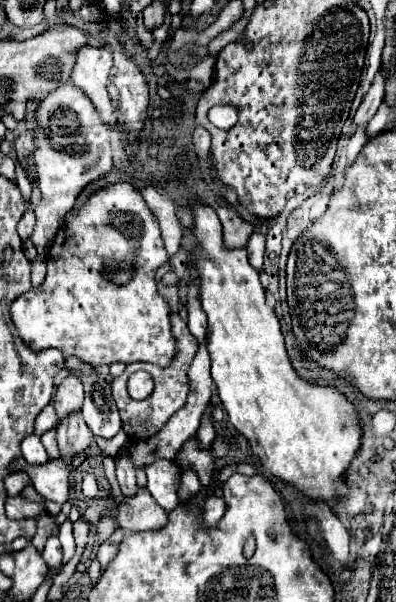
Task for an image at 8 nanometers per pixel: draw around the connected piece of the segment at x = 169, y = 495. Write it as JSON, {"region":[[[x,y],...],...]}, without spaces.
{"region":[[[157,458],[153,464],[145,466],[147,472],[147,488],[151,496],[165,508],[173,510],[179,504],[177,488],[179,488],[179,466],[173,460]]]}

